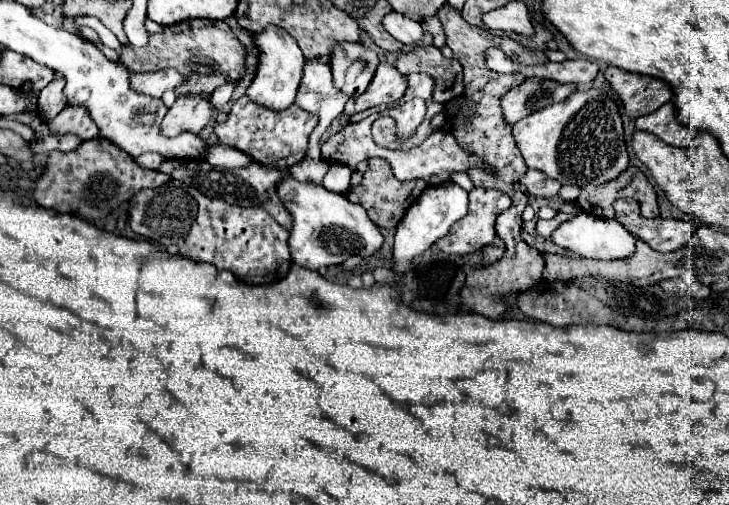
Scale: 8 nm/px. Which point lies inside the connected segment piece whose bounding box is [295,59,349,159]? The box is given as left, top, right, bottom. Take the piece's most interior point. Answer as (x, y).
(317, 93)

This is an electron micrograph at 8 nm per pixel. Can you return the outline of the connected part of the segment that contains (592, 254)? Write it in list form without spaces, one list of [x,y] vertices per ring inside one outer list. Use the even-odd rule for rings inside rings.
[[[581,213],[569,221],[563,221],[551,239],[559,245],[565,247],[581,257],[589,259],[621,259],[629,257],[635,249],[635,237],[617,221],[617,219],[603,219],[603,217],[593,217],[589,213]]]

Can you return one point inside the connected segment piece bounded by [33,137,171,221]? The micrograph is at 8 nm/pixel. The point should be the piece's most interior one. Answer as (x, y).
(97, 177)

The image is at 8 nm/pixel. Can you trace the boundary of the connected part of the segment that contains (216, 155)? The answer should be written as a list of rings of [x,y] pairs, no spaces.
[[[221,143],[211,145],[211,149],[207,153],[207,161],[211,165],[221,165],[221,167],[245,167],[251,163],[251,159],[245,153],[233,149],[233,147],[221,145]]]

